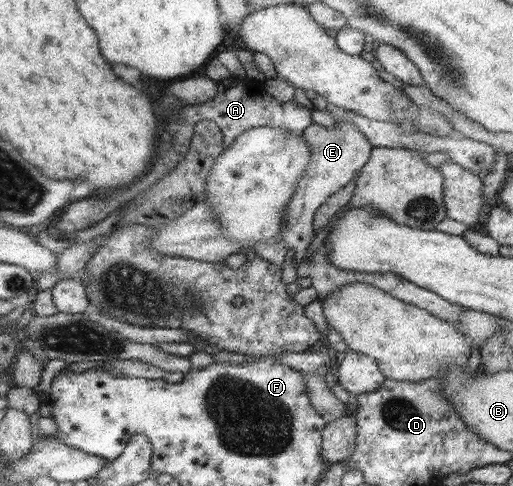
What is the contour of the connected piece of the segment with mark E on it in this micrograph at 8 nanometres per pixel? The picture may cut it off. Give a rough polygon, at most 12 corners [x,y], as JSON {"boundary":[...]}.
{"boundary":[[350,122],[301,131],[309,160],[279,219],[279,237],[305,257],[312,215],[371,157]]}

